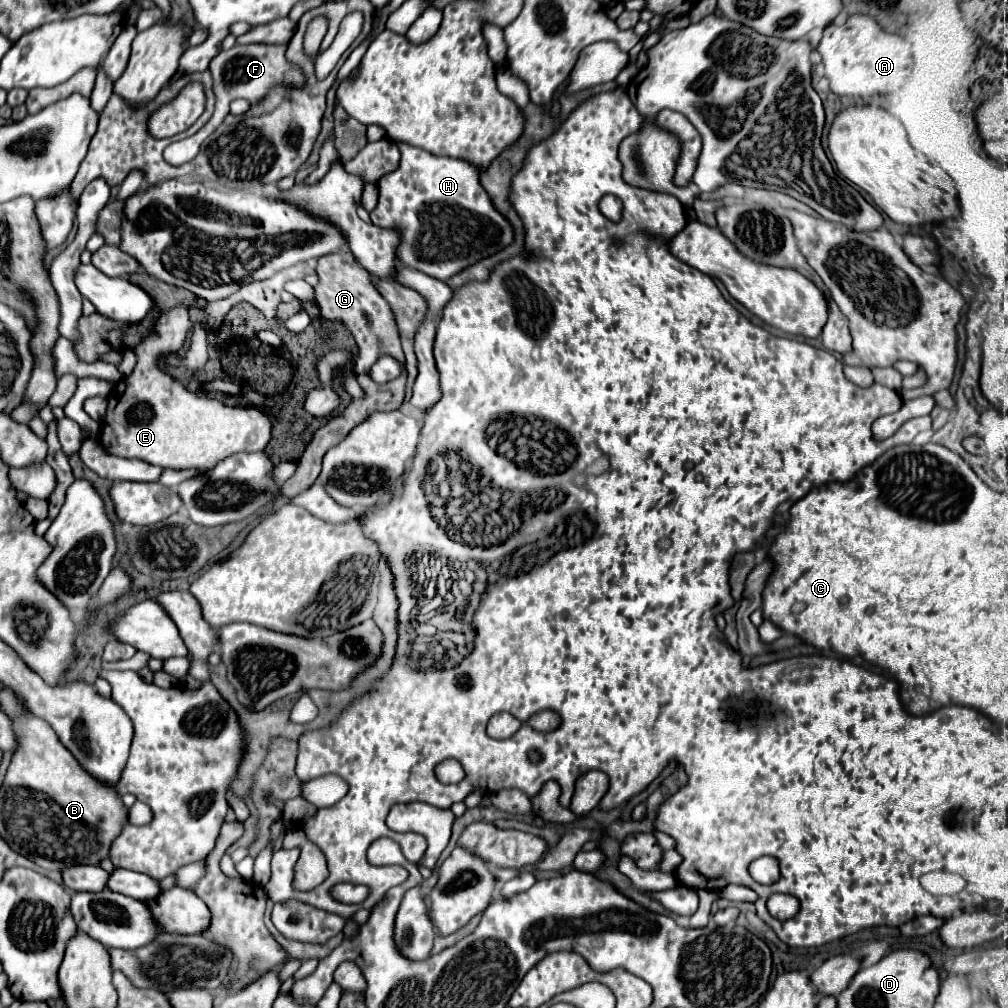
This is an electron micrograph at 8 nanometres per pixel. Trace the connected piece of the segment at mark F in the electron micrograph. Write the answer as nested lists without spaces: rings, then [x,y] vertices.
[[[234,45],[228,51],[222,51],[210,67],[212,79],[214,79],[214,95],[216,95],[216,111],[212,119],[206,123],[204,129],[200,129],[194,137],[198,143],[202,143],[206,137],[218,129],[226,115],[230,113],[230,103],[236,101],[238,97],[246,99],[252,105],[262,103],[268,93],[274,87],[286,87],[286,89],[302,89],[306,85],[306,77],[302,69],[286,59],[286,47],[268,47],[268,45]]]

